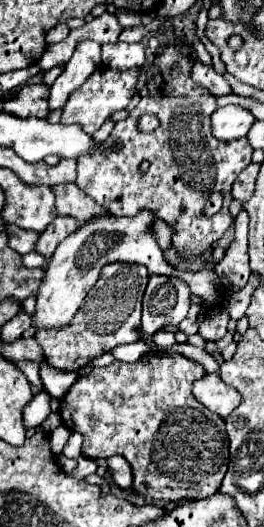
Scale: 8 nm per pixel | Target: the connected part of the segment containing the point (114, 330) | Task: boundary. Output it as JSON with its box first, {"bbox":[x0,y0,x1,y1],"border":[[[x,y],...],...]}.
{"bbox":[35,262,149,372],"border":[[[113,262],[101,270],[99,280],[87,292],[75,320],[67,328],[41,328],[35,332],[35,340],[43,348],[45,362],[63,372],[77,372],[93,358],[111,352],[121,344],[139,342],[141,336],[141,298],[149,280],[149,272],[141,264]]]}

